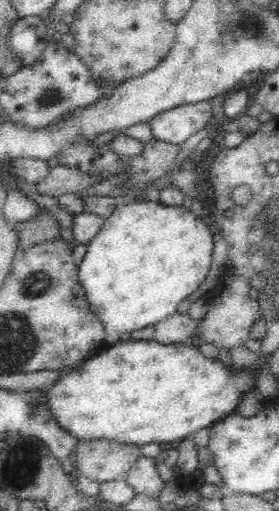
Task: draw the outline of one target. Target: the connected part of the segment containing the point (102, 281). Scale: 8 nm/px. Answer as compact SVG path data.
M159 198L153 199L139 199L132 203L123 205L117 204L113 212L104 220L101 231L86 244L86 253L81 258L81 264L78 265L77 279L79 279L79 285L83 287L85 291L85 297L87 297L87 303L89 303L89 309L97 315L97 319L101 321L103 330L106 334L106 340L109 344L114 345L119 341L122 334L129 332L130 334L134 330L144 329L149 325L156 325L157 322L164 321L165 318L171 316L176 312L177 306L187 298L190 294L193 294L201 283L205 280L207 272L209 272L209 264L211 264L211 248L213 248L213 239L211 239L212 233L210 227L202 222L199 218L195 217L195 214L191 211L185 210L183 207L167 206L163 203L159 203Z

